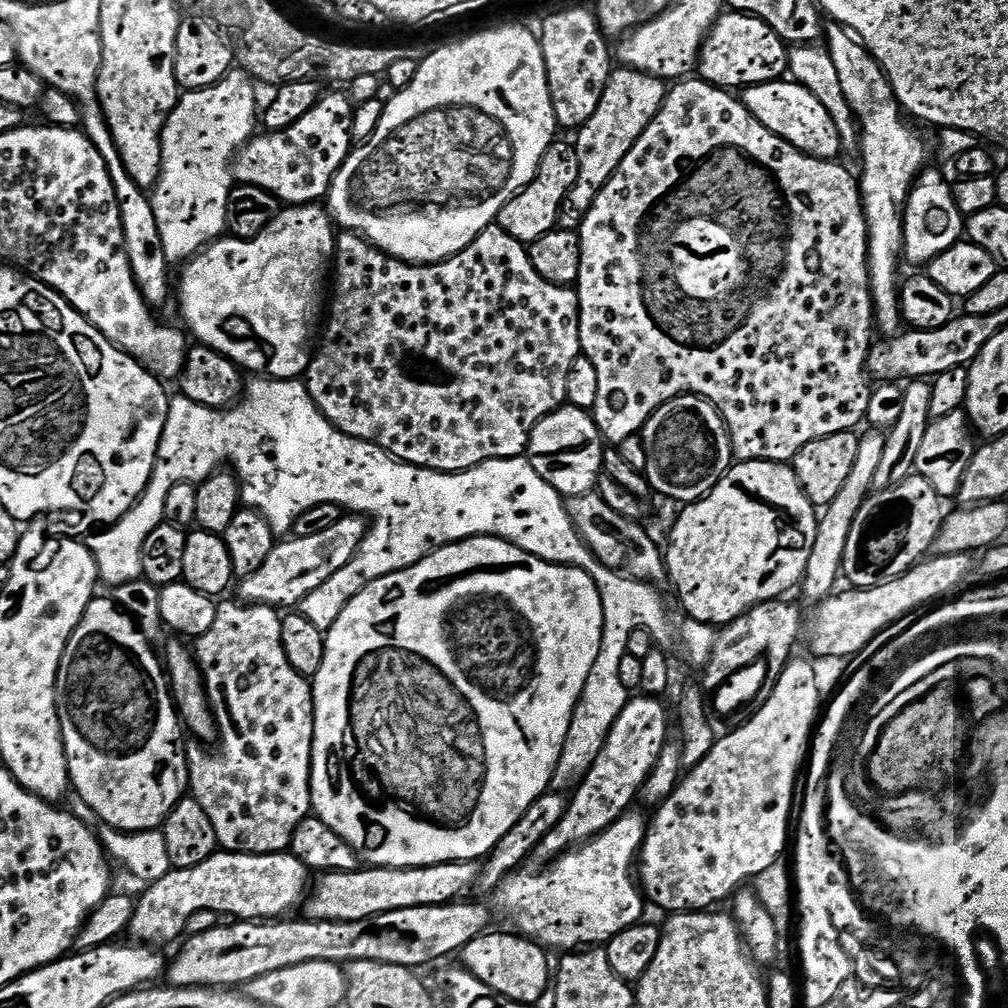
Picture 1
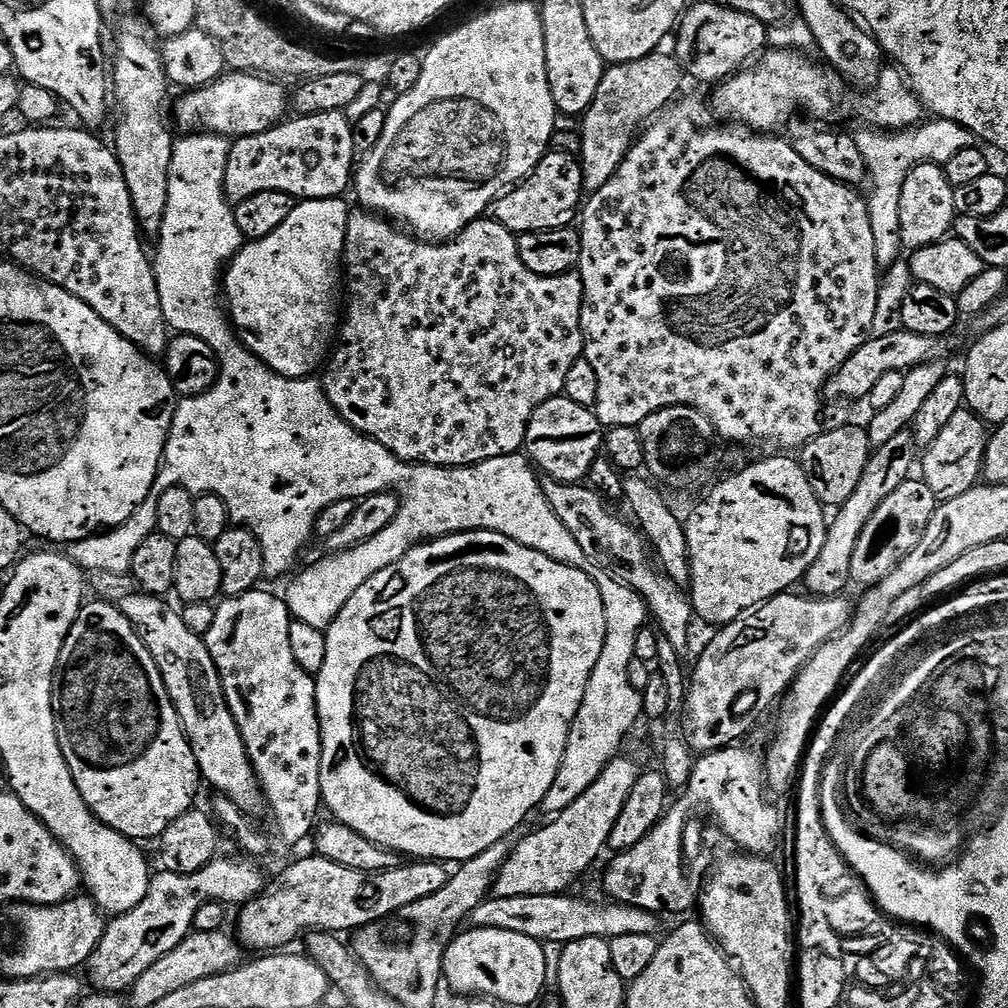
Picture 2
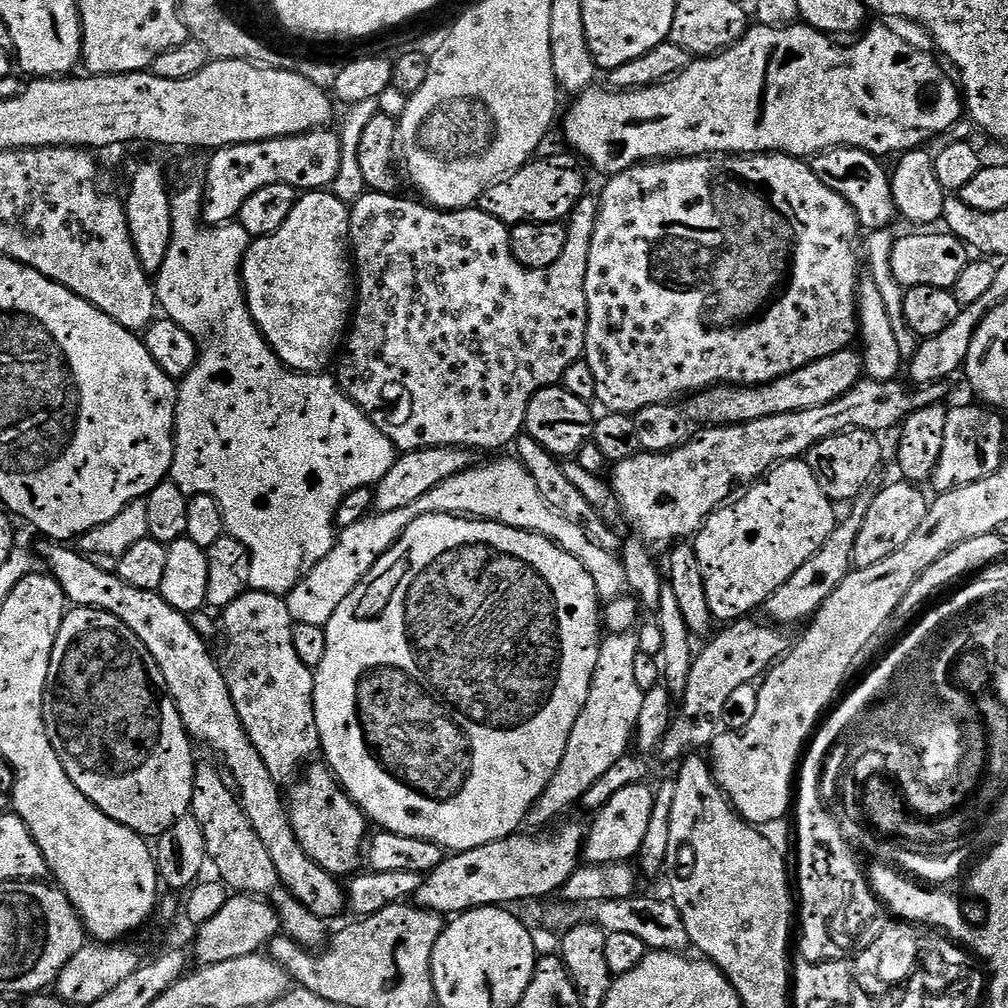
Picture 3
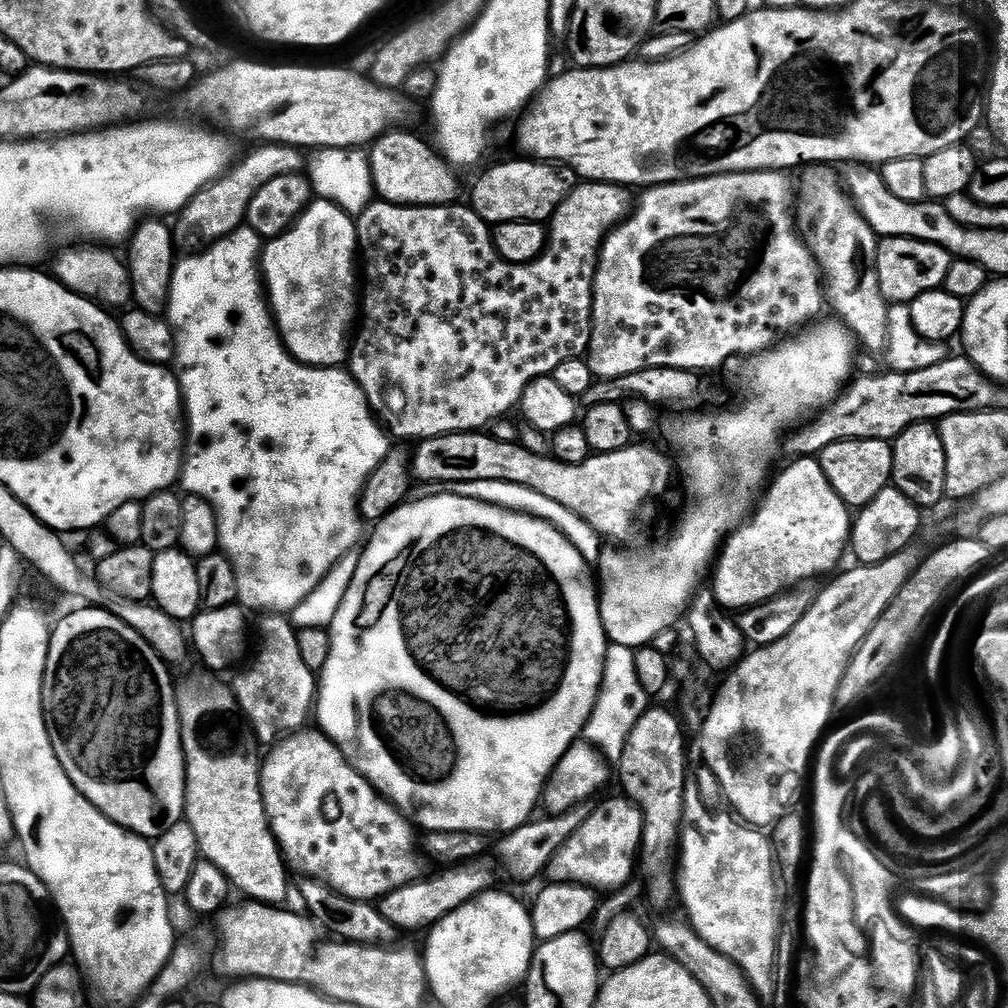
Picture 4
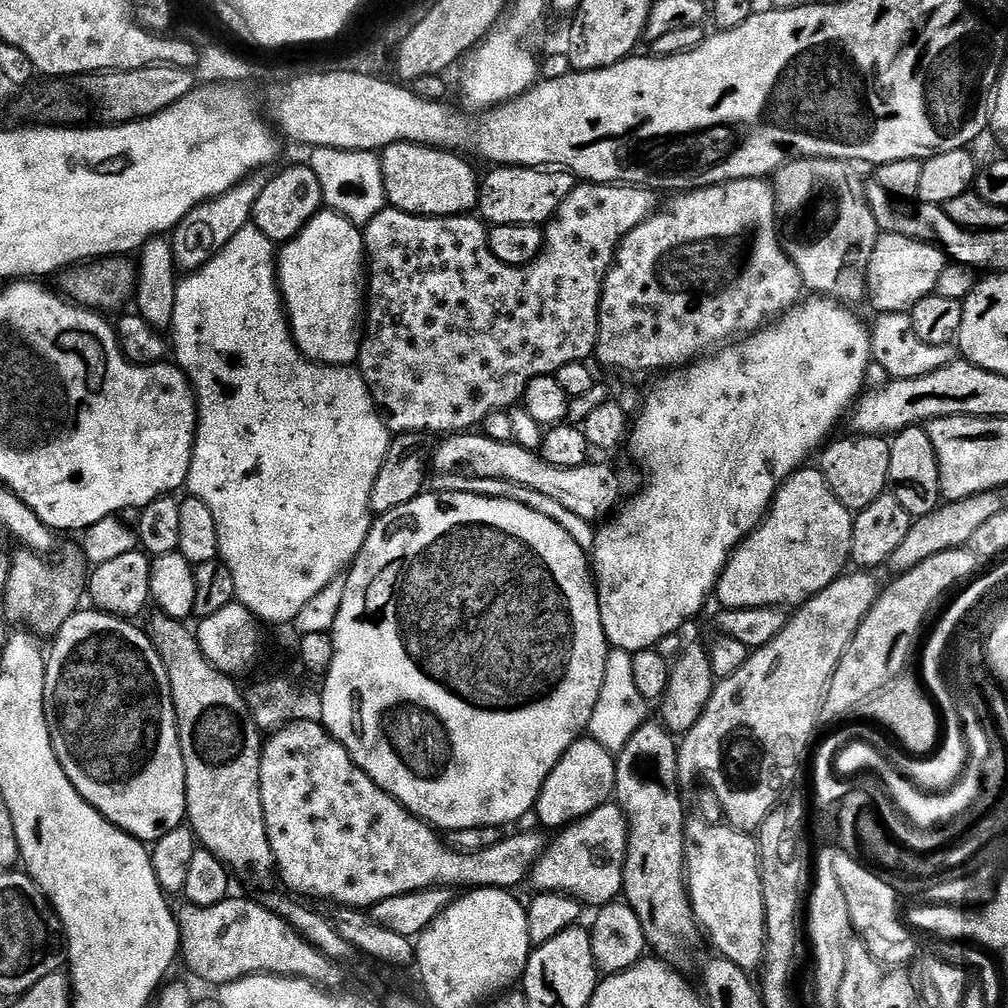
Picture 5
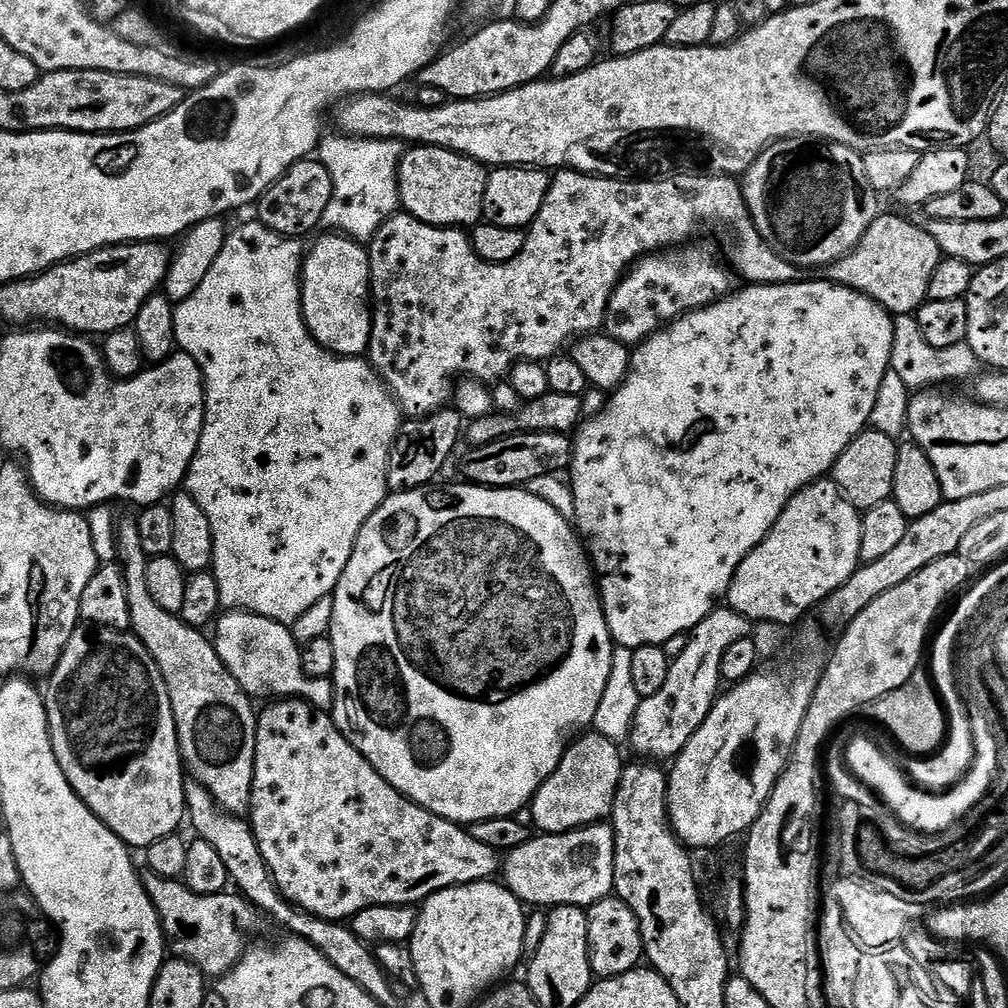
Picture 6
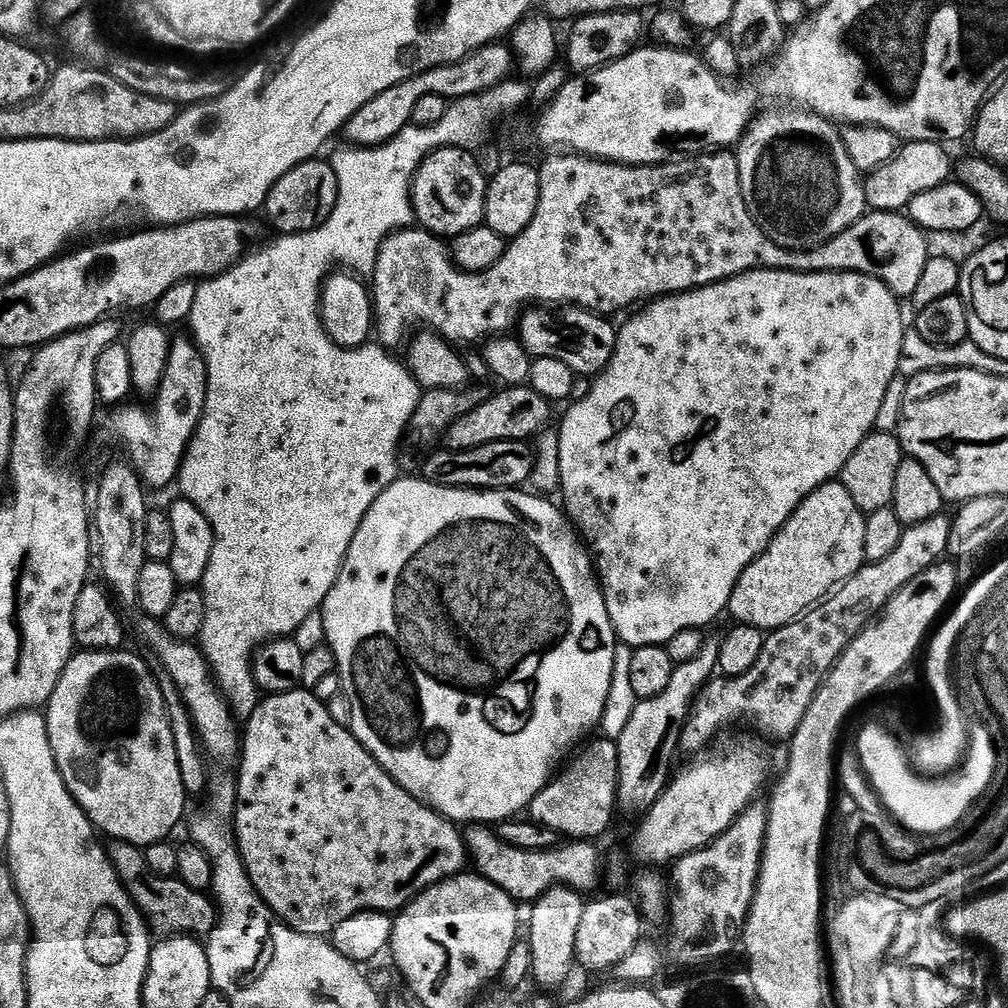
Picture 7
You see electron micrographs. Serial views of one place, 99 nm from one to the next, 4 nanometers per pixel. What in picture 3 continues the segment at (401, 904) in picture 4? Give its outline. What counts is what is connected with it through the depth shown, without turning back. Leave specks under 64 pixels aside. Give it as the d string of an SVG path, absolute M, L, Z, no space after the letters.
M568 824L561 832L553 836L540 834L535 840L532 836L513 834L505 840L490 842L486 846L478 846L474 850L457 852L449 855L433 872L428 873L420 882L420 889L414 897L415 907L425 908L428 912L441 914L459 914L471 908L495 908L512 906L515 900L540 900L551 892L559 893L566 881L573 876L582 864L582 853L586 843L585 829L576 824Z

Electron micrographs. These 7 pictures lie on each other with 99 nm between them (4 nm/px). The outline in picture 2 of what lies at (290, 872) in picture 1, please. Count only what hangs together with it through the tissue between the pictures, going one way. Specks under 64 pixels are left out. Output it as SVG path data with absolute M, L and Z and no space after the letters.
M255 859L211 860L202 870L194 874L174 874L163 870L157 871L148 881L148 893L142 898L138 906L118 917L107 921L102 938L94 950L88 963L88 980L93 989L101 992L115 992L117 994L131 989L132 983L158 958L170 954L174 946L178 946L193 931L194 914L204 904L219 902L225 906L242 906L247 900L263 892L266 879L260 873Z

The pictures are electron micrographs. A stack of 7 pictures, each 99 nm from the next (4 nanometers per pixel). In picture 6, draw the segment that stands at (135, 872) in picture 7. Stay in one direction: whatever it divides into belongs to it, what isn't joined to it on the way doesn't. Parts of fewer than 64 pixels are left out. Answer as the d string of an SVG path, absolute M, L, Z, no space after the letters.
M149 871L142 879L173 957L189 960L208 978L225 976L236 967L256 928L257 913L243 896L228 890L213 896L194 894L180 880L167 880Z

